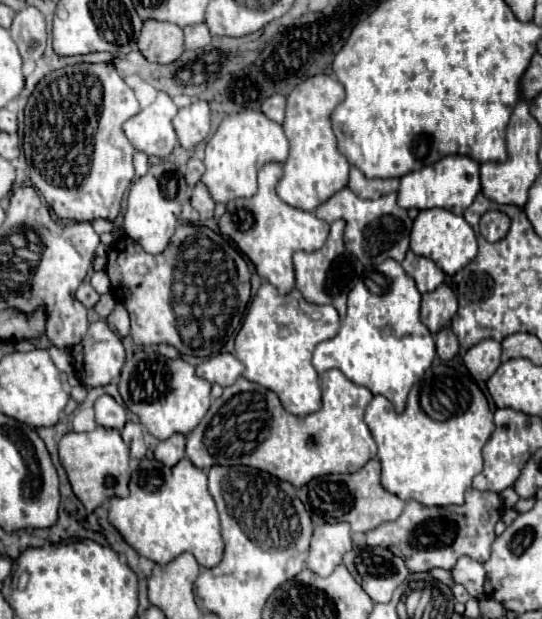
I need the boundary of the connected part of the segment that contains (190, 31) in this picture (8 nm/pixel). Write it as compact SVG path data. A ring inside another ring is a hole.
M205 23L185 27L183 31L185 31L185 49L201 49L211 41L211 35Z

